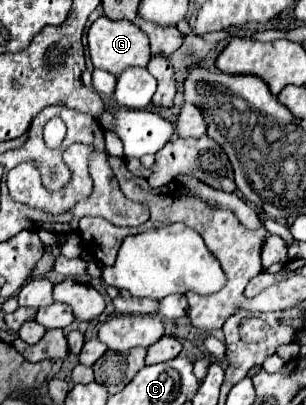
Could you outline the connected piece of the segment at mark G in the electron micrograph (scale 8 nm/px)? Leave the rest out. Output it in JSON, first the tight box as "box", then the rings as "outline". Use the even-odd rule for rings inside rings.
{"box":[88,16,150,74],"outline":[[[106,16],[98,18],[90,30],[88,30],[88,50],[90,50],[90,58],[94,68],[102,68],[108,70],[112,74],[120,74],[124,68],[128,66],[146,66],[150,60],[150,44],[148,44],[148,36],[134,26],[132,22],[126,20],[110,20]]]}

